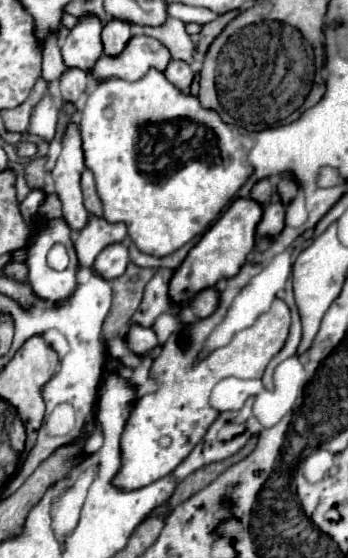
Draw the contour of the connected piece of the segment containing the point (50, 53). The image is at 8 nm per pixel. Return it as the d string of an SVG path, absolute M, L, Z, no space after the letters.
M48 34L44 38L44 46L42 46L42 78L52 82L58 80L62 70L66 70L62 54L60 54L60 46L58 46L58 38L56 34Z

